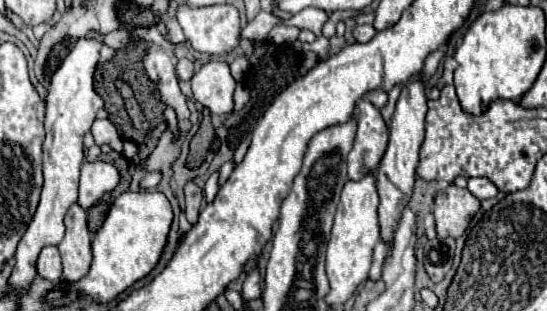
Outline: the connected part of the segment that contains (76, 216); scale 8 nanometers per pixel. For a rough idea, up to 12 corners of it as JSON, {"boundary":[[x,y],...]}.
{"boundary":[[75,203],[65,215],[61,281],[89,273],[87,213]]}

